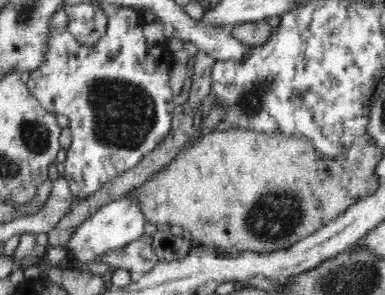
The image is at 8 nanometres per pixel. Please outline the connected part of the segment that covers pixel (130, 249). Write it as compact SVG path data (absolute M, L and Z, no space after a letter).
M144 233L126 247L114 250L99 259L108 263L112 270L116 268L126 269L135 277L146 275L160 261L152 242L152 234Z

